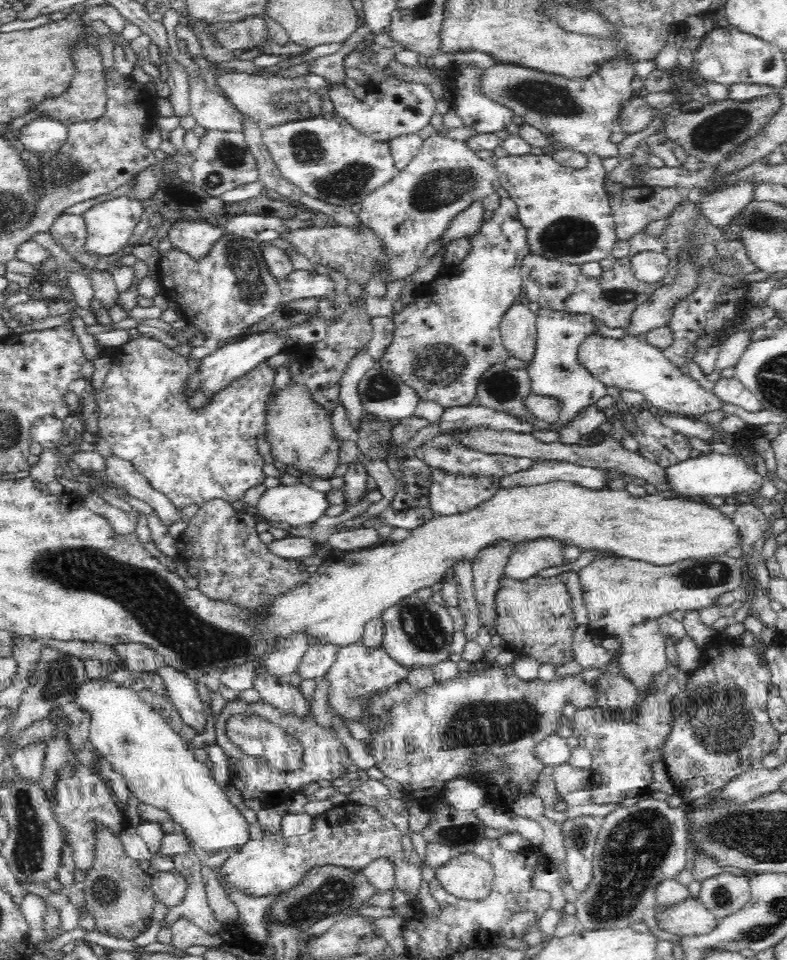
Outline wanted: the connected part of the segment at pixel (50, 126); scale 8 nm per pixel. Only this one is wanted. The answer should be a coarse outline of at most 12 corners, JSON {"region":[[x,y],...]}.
{"region":[[36,118],[18,130],[28,152],[56,151],[67,125]]}

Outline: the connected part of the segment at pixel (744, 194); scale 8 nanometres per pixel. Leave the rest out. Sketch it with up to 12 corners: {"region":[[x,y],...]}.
{"region":[[736,181],[710,196],[689,189],[689,200],[720,228],[739,236],[734,220],[754,199],[758,182]]}

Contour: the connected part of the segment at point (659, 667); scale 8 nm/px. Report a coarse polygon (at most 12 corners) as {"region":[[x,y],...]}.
{"region":[[727,554],[580,570],[588,628],[639,700],[666,670],[660,619],[741,586]]}

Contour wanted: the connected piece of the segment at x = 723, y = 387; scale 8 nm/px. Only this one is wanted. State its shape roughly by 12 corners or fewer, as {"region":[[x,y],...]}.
{"region":[[730,378],[716,380],[712,391],[722,403],[756,414],[760,399]]}

